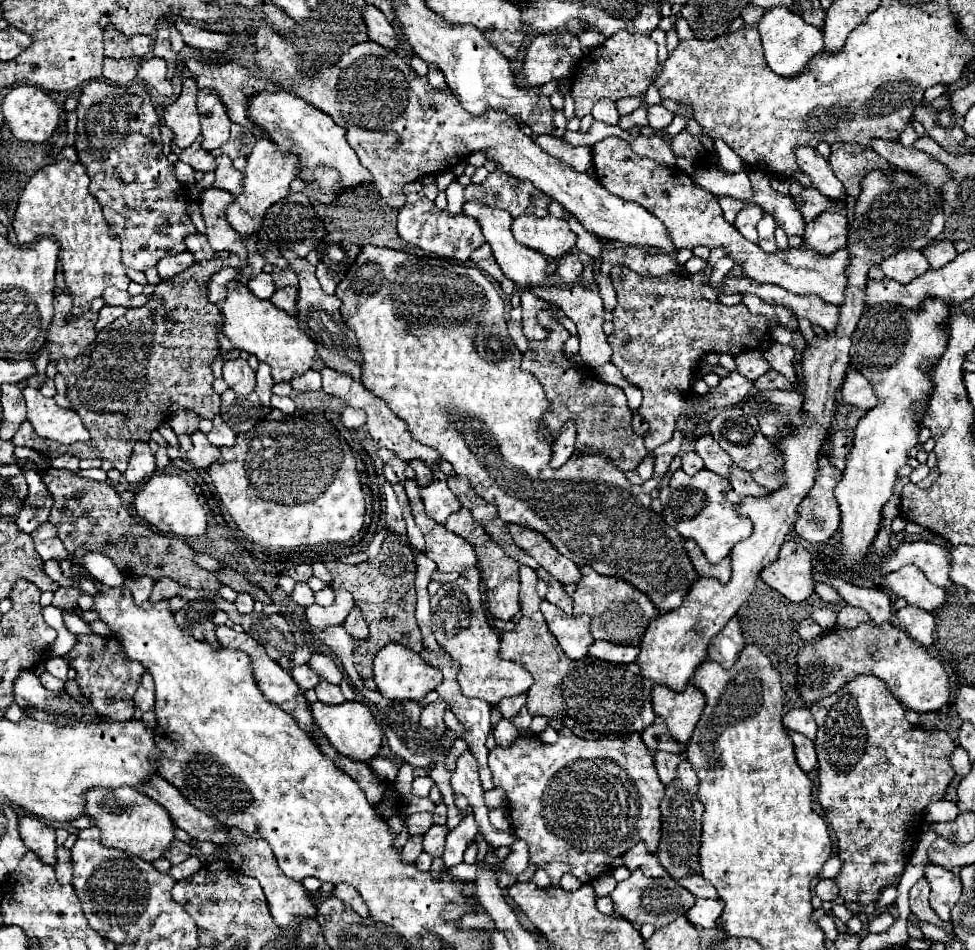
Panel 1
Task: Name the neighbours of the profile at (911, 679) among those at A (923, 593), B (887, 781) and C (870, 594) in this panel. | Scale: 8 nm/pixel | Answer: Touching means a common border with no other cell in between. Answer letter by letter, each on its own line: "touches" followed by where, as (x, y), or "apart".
A: apart
B: touches (864, 674)
C: touches (879, 624)

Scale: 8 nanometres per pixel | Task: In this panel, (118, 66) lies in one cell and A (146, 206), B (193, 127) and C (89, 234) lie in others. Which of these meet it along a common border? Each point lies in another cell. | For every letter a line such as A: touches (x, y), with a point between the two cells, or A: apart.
A: touches (114, 83)
B: apart
C: apart

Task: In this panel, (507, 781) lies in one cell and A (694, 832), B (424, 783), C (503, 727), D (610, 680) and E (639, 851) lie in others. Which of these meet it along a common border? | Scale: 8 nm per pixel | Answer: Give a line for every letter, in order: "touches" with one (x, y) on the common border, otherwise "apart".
A: touches (660, 819)
B: apart
C: touches (510, 744)
D: touches (597, 739)
E: touches (645, 846)

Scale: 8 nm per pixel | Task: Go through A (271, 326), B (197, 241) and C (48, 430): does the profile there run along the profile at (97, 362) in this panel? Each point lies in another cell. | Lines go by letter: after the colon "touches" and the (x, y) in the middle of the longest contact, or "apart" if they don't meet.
A: touches (221, 314)
B: touches (208, 259)
C: touches (62, 442)

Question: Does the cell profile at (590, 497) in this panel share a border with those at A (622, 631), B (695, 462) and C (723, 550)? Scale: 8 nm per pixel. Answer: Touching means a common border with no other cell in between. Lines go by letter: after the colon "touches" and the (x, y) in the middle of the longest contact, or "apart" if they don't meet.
A: touches (625, 582)
B: apart
C: touches (672, 527)

